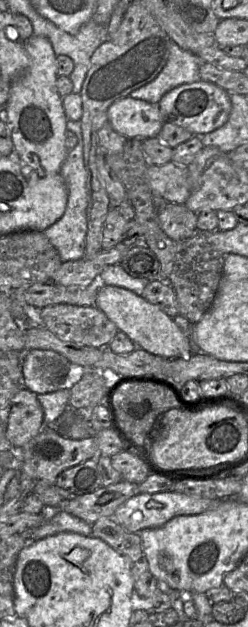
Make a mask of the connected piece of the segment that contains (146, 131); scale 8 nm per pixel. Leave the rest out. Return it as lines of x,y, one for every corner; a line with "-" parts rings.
130,96
115,101
107,115
111,127
126,138
157,138
165,123
158,104

